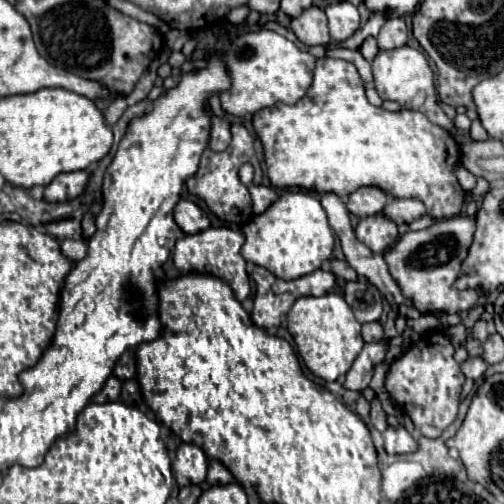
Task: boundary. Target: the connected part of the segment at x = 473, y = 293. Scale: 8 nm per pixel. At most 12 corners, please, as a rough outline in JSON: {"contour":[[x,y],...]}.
{"contour":[[442,219],[384,253],[420,313],[464,313],[480,289],[454,289],[476,221]]}

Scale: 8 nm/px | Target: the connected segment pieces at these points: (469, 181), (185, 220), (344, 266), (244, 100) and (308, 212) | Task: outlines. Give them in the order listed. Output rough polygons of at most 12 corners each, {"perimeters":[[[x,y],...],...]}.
{"perimeters":[[[456,167],[458,183],[464,191],[474,189],[476,177],[464,167]],[[182,199],[174,219],[186,235],[210,227],[196,203]],[[334,259],[330,271],[342,277],[344,281],[358,279],[354,271],[344,259]],[[270,29],[226,51],[228,115],[296,103],[316,57]],[[282,193],[242,231],[240,255],[286,281],[332,257],[320,201]]]}

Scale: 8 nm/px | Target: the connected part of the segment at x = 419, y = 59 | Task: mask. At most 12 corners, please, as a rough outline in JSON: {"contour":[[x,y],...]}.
{"contour":[[418,49],[380,51],[372,61],[382,99],[428,115],[456,137],[438,107],[434,73]]}

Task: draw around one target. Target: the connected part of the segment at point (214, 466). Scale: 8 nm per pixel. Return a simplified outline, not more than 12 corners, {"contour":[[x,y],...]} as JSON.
{"contour":[[210,461],[208,483],[224,485],[234,481],[220,461]]}

